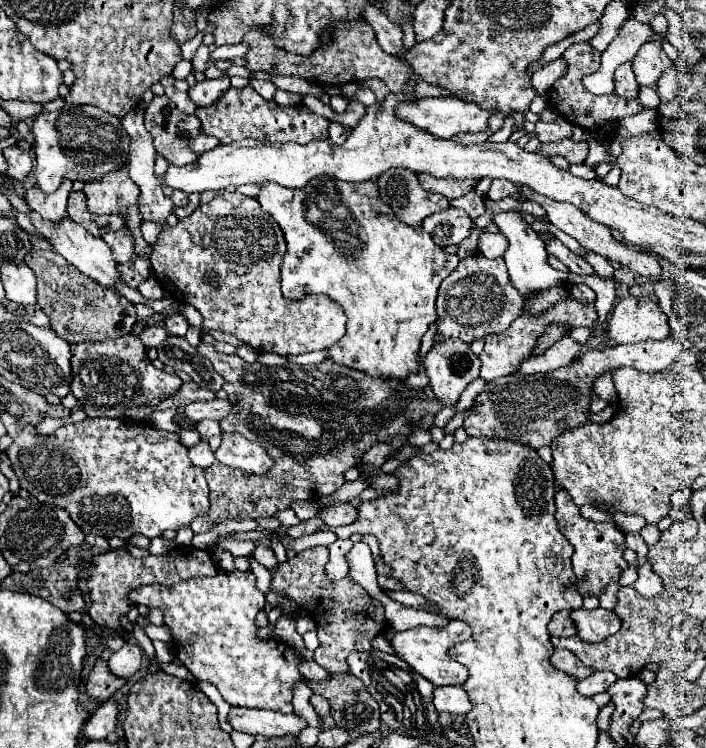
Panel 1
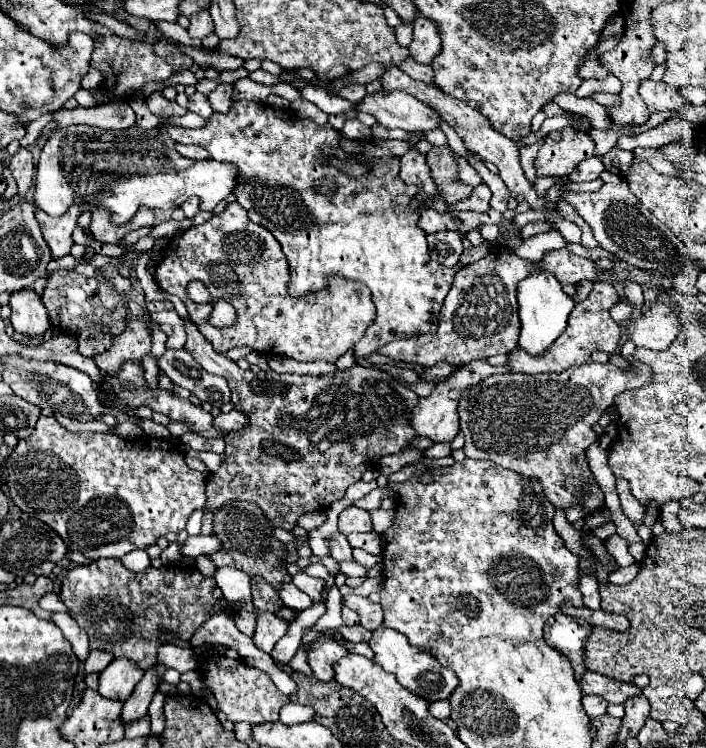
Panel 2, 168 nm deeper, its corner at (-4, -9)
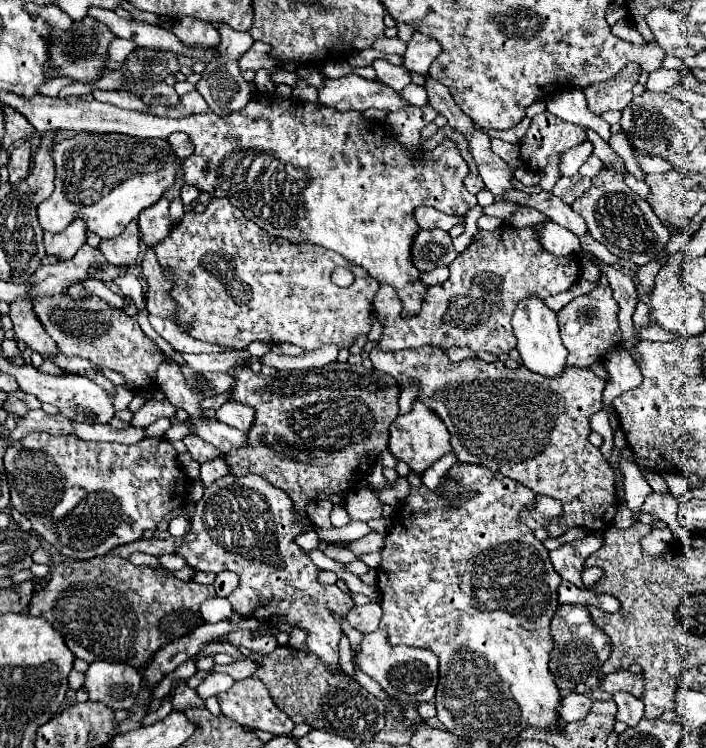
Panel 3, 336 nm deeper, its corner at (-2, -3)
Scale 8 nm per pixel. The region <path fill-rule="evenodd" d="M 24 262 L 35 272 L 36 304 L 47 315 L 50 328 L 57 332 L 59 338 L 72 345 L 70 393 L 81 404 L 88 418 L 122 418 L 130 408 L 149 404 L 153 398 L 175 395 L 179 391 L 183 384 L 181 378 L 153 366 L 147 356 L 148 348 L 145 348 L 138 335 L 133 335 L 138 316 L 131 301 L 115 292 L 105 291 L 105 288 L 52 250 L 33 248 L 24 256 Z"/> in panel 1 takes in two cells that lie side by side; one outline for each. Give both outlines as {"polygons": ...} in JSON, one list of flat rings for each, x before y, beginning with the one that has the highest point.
{"polygons":[[[35,249,24,256,36,276,36,299,42,312,47,315,50,328,69,345,99,341,130,334,138,321,135,306,120,294,105,291,89,276,78,271,63,256,48,249]],[[133,333,72,345,70,393,88,418,122,418,130,408,179,391,183,384,181,378,153,366,147,350,141,338]]]}

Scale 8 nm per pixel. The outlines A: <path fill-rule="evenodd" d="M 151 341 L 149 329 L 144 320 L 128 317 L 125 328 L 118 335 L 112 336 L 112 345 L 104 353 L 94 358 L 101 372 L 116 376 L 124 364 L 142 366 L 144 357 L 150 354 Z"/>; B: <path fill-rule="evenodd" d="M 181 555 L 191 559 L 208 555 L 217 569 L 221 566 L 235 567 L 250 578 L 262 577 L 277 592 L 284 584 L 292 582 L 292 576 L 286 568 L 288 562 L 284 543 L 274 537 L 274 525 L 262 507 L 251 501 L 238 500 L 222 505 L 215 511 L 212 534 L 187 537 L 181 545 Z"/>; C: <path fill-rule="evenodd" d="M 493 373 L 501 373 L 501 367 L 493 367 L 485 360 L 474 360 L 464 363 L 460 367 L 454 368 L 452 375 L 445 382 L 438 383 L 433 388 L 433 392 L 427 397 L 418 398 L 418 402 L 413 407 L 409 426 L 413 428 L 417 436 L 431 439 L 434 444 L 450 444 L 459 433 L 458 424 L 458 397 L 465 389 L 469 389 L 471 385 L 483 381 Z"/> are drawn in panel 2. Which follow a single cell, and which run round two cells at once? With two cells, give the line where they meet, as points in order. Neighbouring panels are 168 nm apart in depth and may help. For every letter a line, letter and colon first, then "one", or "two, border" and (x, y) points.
A: one
B: two, border (211, 535), (217, 538), (220, 547), (208, 555)
C: one

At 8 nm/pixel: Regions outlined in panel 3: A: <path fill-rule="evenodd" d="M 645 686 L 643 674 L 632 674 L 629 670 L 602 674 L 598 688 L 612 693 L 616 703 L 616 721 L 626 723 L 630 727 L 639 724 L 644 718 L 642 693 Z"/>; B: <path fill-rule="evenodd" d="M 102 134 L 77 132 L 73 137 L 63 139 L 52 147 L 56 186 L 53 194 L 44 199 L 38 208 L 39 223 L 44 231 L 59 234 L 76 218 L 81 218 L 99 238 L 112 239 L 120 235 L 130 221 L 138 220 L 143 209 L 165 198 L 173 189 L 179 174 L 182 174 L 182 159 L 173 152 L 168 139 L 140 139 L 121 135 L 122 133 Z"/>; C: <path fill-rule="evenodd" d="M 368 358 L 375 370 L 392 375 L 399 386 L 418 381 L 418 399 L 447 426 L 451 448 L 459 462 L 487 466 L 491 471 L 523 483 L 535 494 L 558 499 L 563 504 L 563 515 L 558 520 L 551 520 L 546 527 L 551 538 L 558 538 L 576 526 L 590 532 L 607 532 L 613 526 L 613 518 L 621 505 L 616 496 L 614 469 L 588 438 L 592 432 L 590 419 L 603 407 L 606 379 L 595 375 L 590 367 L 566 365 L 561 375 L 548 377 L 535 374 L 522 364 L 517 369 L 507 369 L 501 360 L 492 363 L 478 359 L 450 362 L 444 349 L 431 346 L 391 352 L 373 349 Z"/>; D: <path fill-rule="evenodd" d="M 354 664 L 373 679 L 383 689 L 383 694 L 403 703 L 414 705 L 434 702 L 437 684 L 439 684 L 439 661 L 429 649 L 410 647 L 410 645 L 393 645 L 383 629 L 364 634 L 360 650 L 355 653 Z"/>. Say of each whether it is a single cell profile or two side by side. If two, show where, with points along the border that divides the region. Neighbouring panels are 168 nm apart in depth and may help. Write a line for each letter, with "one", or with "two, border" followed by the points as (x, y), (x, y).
A: two, border (613, 694), (618, 691), (626, 691), (641, 698)
B: one
C: one
D: one

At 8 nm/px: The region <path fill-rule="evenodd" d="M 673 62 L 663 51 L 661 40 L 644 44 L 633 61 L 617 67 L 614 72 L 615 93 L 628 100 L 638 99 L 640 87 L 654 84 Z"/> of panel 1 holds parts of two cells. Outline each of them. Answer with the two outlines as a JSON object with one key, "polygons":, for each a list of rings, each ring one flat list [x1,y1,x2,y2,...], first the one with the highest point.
{"polygons":[[[661,40,644,44,633,57,632,69,640,87,654,84,673,62,663,51]],[[632,61,617,67,614,72,615,93,628,100,638,99,640,86,637,85,636,77,632,69]]]}

